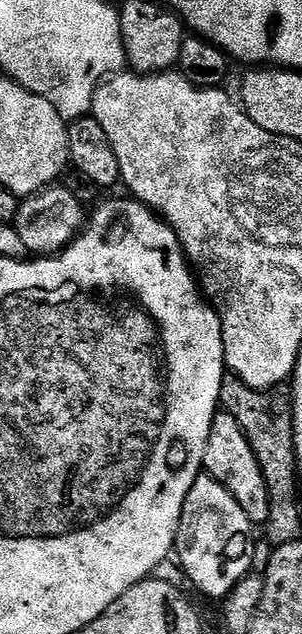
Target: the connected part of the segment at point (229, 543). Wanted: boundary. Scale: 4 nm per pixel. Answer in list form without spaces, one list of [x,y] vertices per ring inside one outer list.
[[[201,476],[194,480],[194,488],[186,496],[180,527],[176,533],[175,557],[180,557],[184,574],[208,598],[223,600],[253,569],[252,557],[256,542],[252,539],[252,523],[238,508],[238,500],[218,484],[218,480]]]

